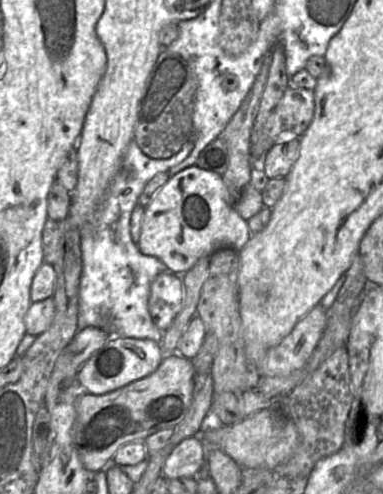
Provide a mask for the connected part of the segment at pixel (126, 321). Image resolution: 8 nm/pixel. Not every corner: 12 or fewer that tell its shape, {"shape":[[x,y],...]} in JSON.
{"shape":[[135,140],[80,228],[79,330],[162,341],[148,301],[168,270],[130,221],[181,162]]}

